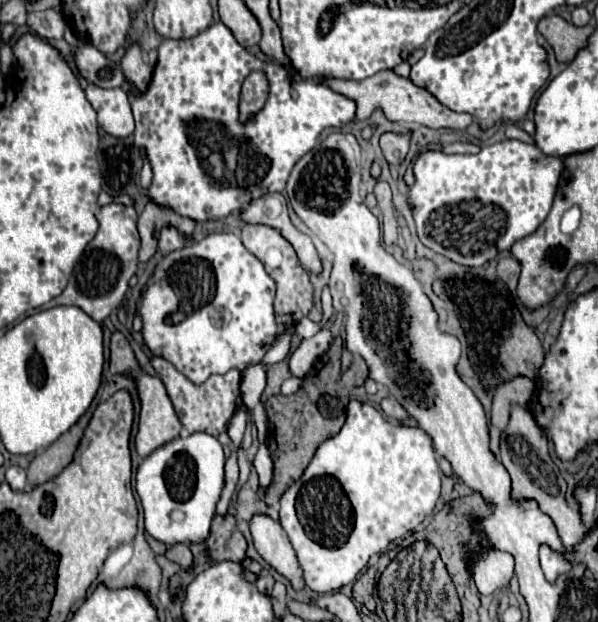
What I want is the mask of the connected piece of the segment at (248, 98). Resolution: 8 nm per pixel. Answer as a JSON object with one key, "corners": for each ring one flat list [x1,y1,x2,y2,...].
{"corners":[[252,71,244,83,240,93,240,123,250,121,268,99,268,79,264,71]]}

